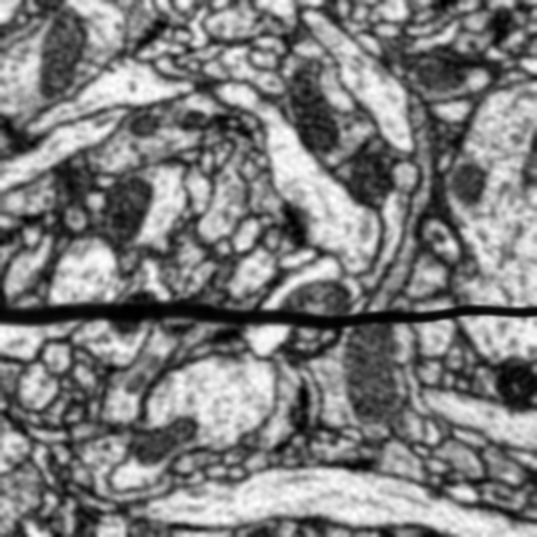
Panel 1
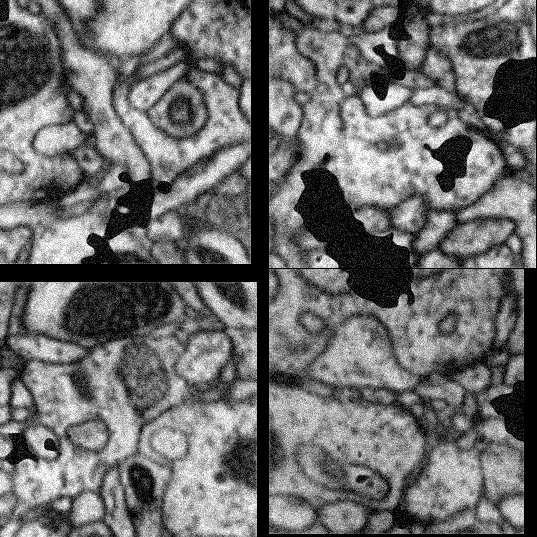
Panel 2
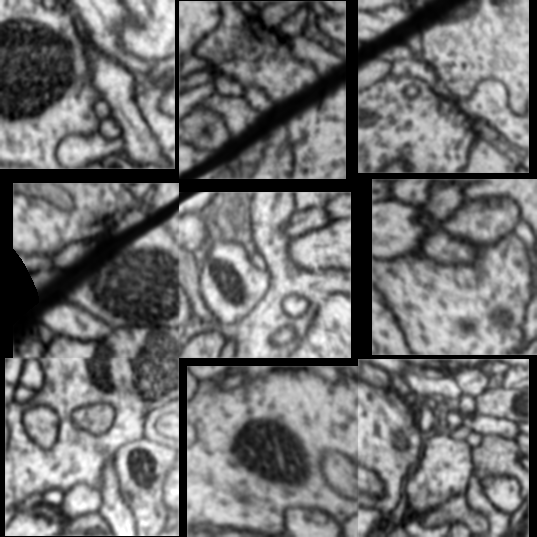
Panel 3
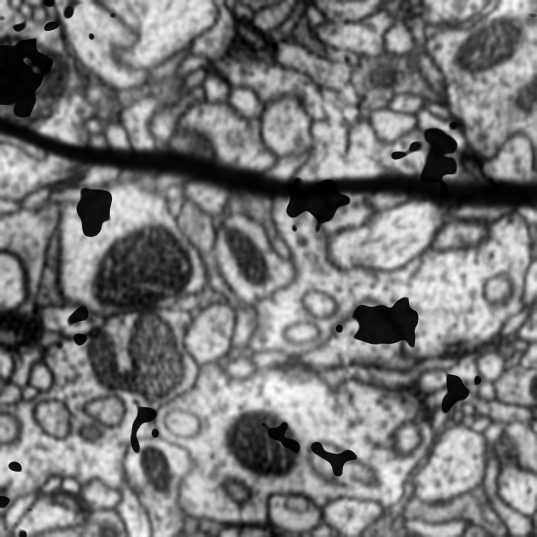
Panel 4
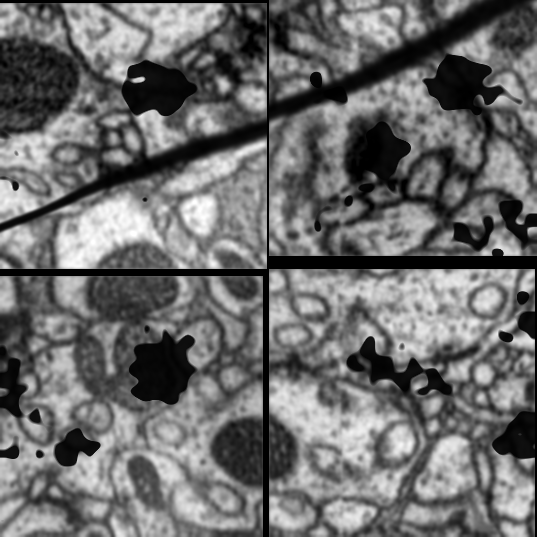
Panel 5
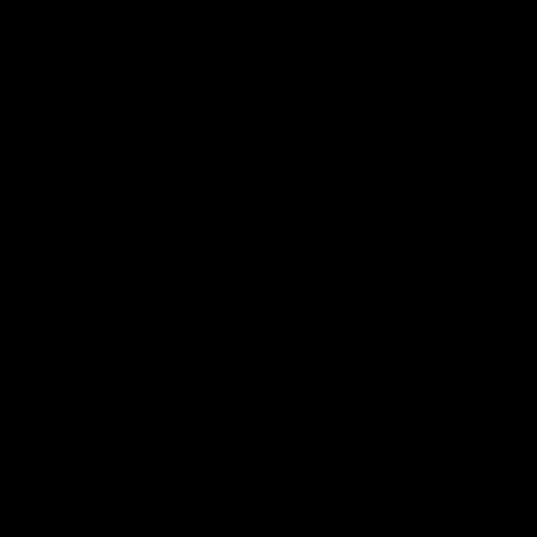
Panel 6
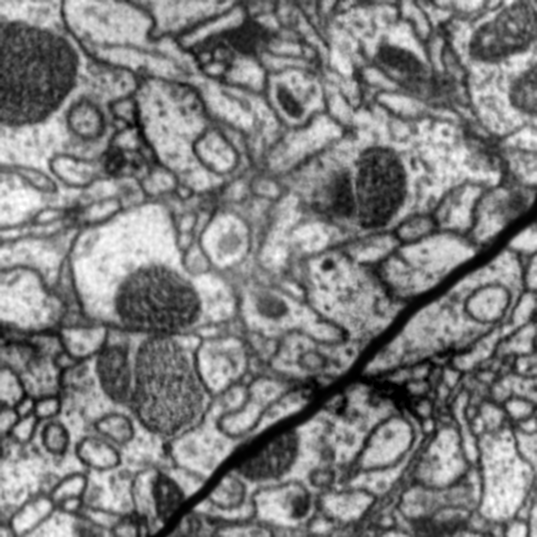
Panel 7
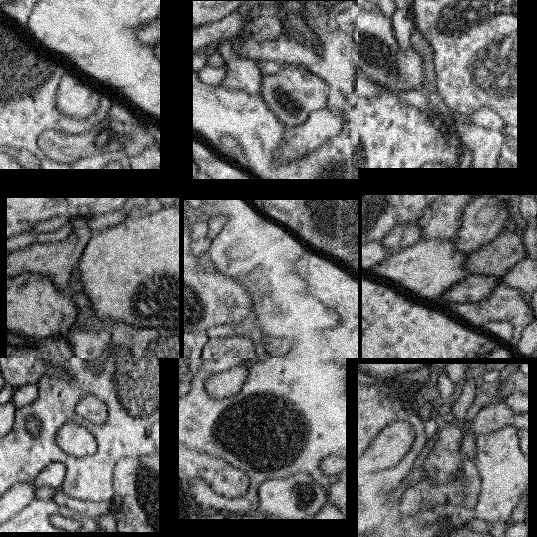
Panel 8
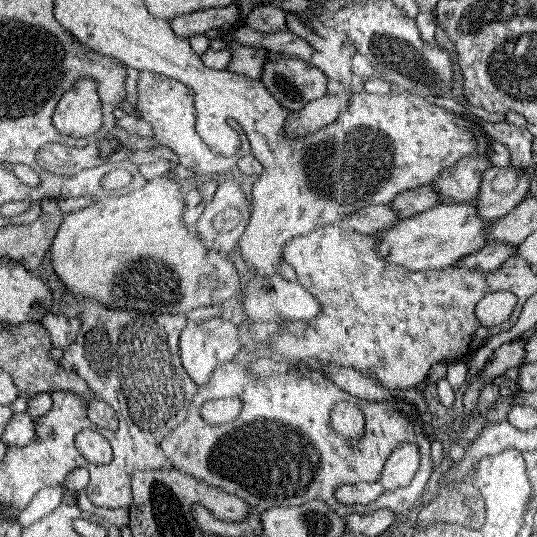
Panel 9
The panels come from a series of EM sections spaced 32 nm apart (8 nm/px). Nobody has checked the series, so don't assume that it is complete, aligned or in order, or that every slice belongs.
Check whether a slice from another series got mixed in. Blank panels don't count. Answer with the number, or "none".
1

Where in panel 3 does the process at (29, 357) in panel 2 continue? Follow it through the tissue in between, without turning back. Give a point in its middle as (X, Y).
(70, 321)

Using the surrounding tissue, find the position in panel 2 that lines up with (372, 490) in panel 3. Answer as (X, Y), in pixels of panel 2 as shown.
(370, 488)

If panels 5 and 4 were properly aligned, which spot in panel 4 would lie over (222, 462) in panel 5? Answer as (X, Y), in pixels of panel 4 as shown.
(233, 453)

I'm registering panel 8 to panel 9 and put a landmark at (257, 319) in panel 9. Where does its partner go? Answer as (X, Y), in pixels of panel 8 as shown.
(279, 337)

